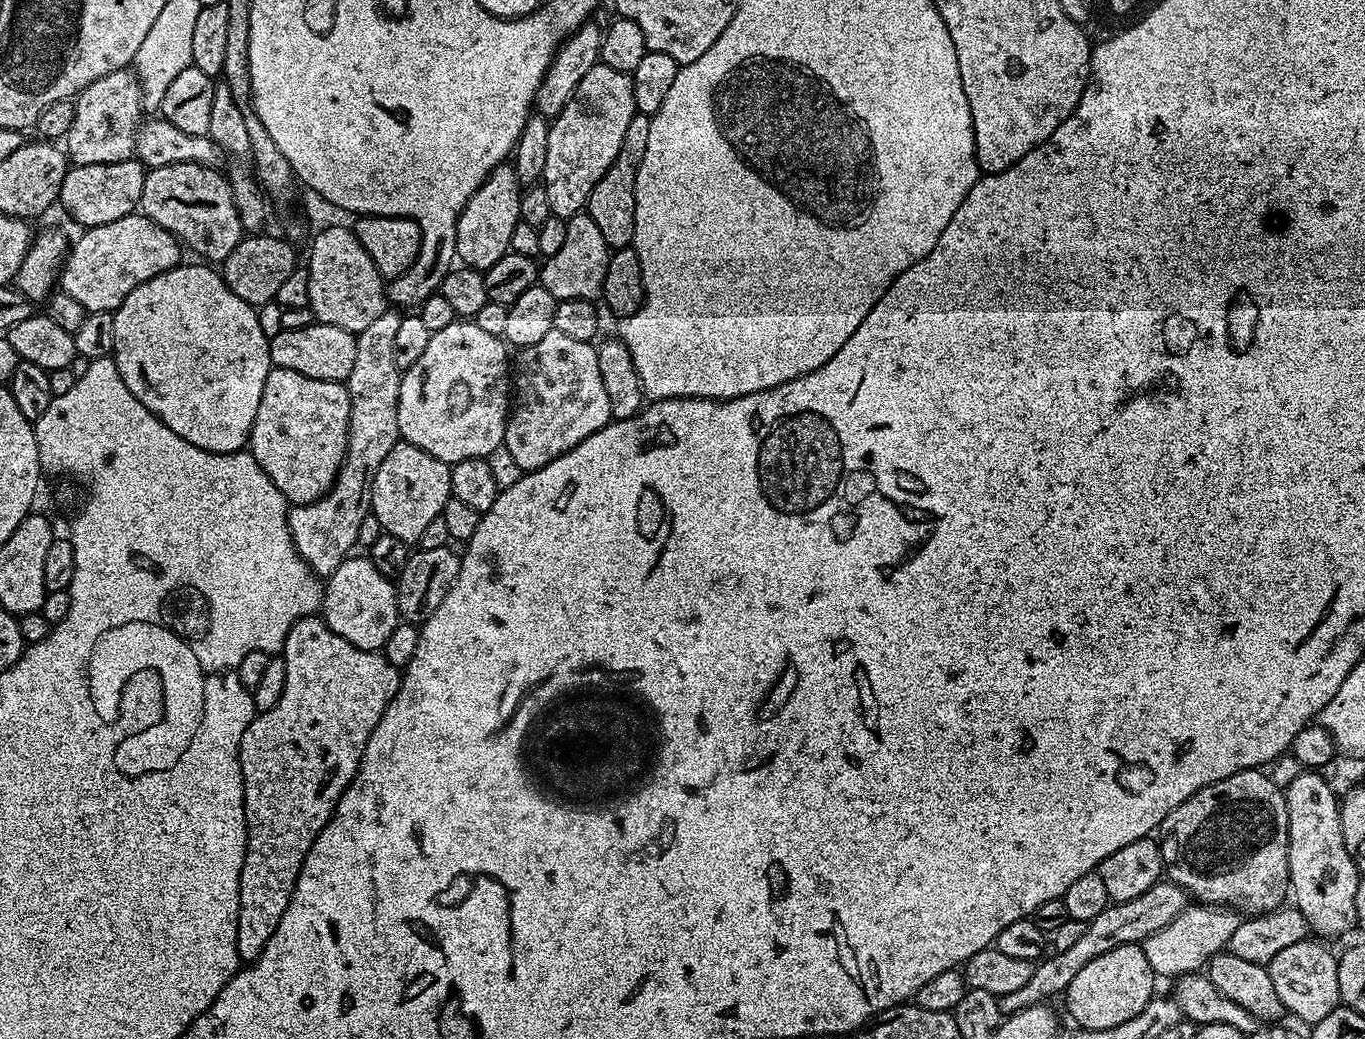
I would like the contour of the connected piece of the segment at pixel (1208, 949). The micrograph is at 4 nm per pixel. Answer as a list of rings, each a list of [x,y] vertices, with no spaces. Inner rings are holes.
[[[1192,902],[1182,910],[1182,914],[1178,914],[1178,918],[1174,918],[1174,922],[1170,922],[1170,926],[1162,926],[1162,930],[1150,934],[1150,938],[1143,940],[1142,947],[1148,960],[1164,960],[1164,965],[1161,968],[1159,965],[1158,968],[1161,977],[1184,976],[1187,972],[1203,969],[1211,956],[1225,951],[1240,922],[1241,917],[1227,906]]]

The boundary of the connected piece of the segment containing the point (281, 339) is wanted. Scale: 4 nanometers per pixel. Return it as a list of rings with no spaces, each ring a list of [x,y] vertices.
[[[313,322],[301,328],[281,328],[277,336],[268,342],[274,368],[298,370],[306,378],[318,378],[326,382],[347,382],[354,366],[356,336],[342,330],[342,326],[330,326]]]

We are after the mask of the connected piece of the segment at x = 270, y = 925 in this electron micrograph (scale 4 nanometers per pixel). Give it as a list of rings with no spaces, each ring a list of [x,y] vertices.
[[[319,615],[304,616],[290,626],[282,649],[286,666],[286,686],[282,698],[270,710],[253,718],[242,734],[240,769],[244,779],[244,813],[248,827],[246,858],[240,875],[238,906],[238,954],[241,961],[251,962],[262,954],[266,942],[278,930],[286,906],[294,894],[302,862],[318,834],[330,822],[336,803],[348,788],[360,765],[366,742],[378,726],[378,718],[398,694],[401,669],[384,657],[383,651],[371,652],[350,646],[338,638]]]

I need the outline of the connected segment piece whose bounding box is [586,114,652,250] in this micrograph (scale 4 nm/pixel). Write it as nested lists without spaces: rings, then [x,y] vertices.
[[[637,114],[630,118],[630,126],[626,126],[626,135],[622,137],[622,150],[618,150],[618,158],[598,178],[598,186],[588,199],[587,214],[594,218],[602,238],[606,238],[609,249],[627,248],[634,238],[634,206],[636,205],[636,175],[638,166],[642,166],[642,158],[646,154],[646,146],[650,139],[651,116]]]

